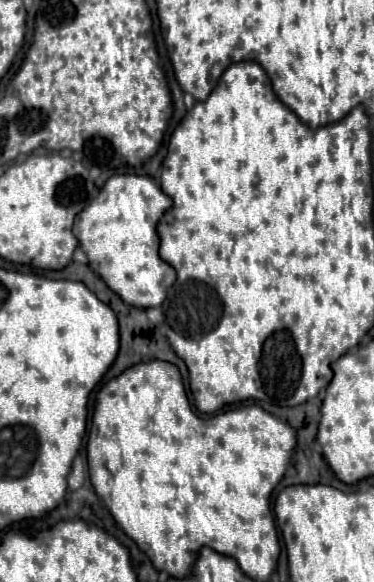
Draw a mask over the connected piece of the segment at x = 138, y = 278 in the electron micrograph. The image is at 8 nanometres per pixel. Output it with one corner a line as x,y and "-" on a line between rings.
114,174
100,188
98,196
76,216
74,234
88,256
90,268
104,278
124,302
150,308
160,306
166,290
174,284
174,268
158,256
156,224
172,200
160,190
150,176

